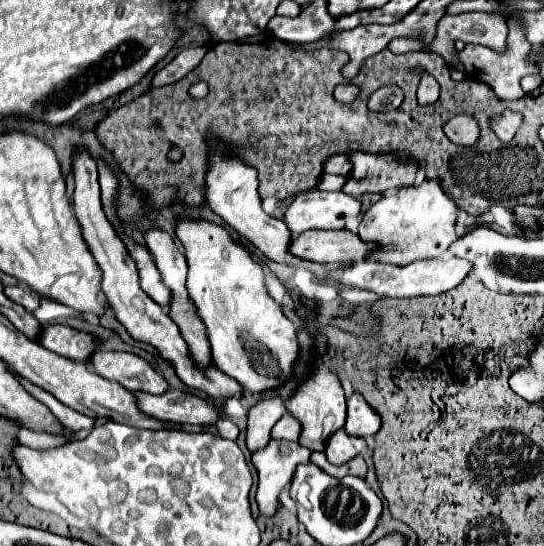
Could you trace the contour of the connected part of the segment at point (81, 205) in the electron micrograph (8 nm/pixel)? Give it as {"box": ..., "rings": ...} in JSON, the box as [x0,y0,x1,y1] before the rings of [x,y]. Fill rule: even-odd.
{"box":[73,150,241,398],"rings":[[[79,150],[75,152],[73,158],[73,180],[75,180],[75,192],[73,192],[73,204],[75,204],[75,216],[83,228],[83,238],[89,244],[89,250],[93,254],[93,258],[97,260],[99,268],[103,270],[103,294],[107,296],[107,302],[111,304],[111,308],[115,310],[117,320],[127,328],[127,332],[131,334],[131,338],[135,338],[137,342],[145,342],[151,344],[157,354],[167,360],[173,368],[175,374],[179,376],[179,380],[195,390],[205,392],[211,398],[233,398],[241,394],[241,386],[237,384],[237,380],[229,378],[227,374],[223,374],[221,370],[217,370],[213,364],[203,368],[197,368],[197,364],[193,362],[191,354],[189,354],[189,346],[183,342],[181,330],[179,326],[169,318],[167,312],[163,312],[161,306],[157,306],[139,286],[139,276],[137,276],[137,266],[131,260],[131,256],[125,250],[125,244],[119,240],[119,236],[115,234],[113,226],[109,224],[103,208],[101,208],[101,200],[99,200],[99,182],[97,182],[97,164],[91,158],[89,152]]]}

